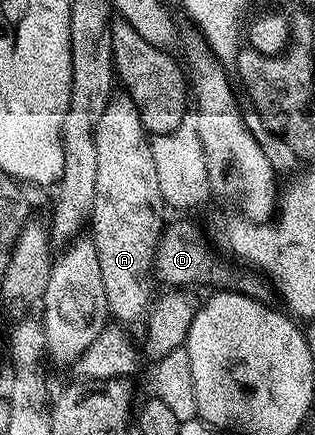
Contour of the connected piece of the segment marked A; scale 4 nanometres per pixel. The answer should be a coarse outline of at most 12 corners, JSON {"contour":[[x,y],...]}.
{"contour":[[129,93],[96,126],[88,233],[110,317],[141,326],[164,228]]}

